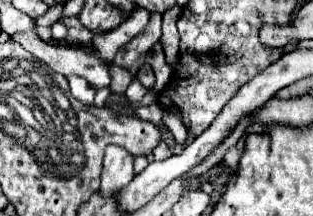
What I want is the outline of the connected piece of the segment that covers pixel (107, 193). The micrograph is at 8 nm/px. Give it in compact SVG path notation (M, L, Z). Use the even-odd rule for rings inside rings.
M109 145L105 151L105 161L103 161L103 173L101 173L101 195L103 197L113 197L117 195L131 179L135 177L133 173L133 157L125 153L125 149L117 145Z

